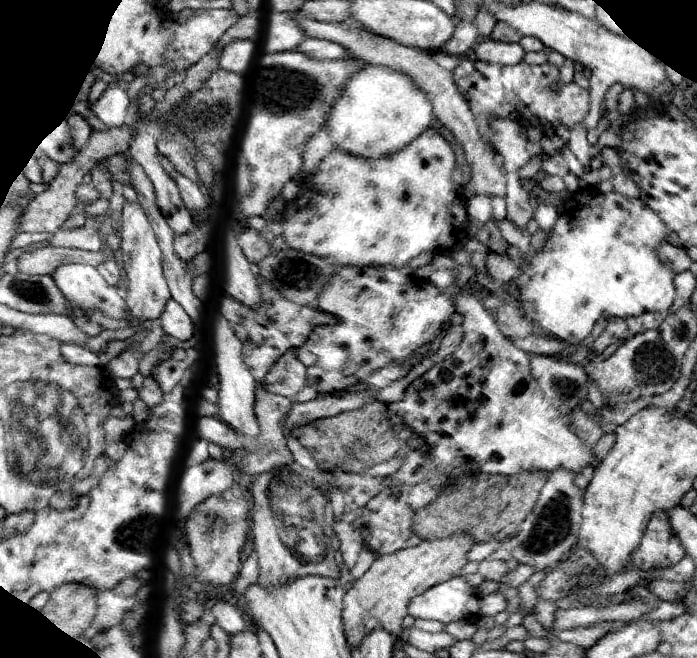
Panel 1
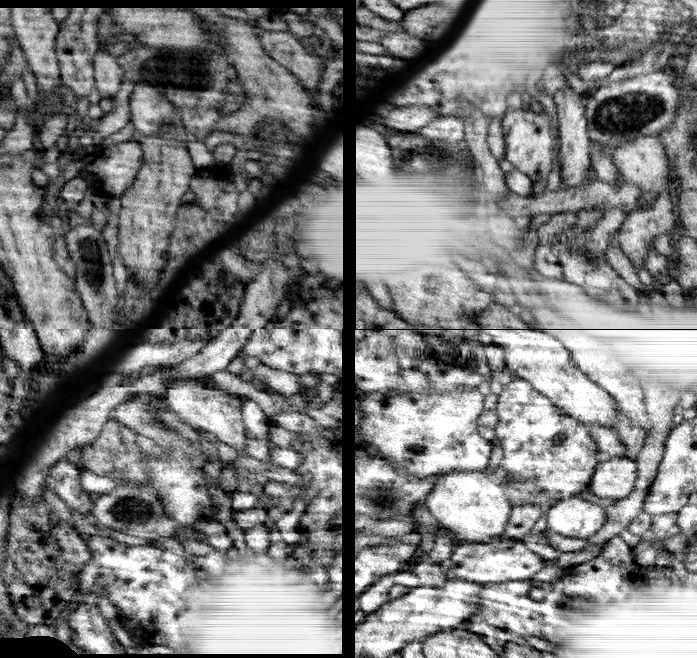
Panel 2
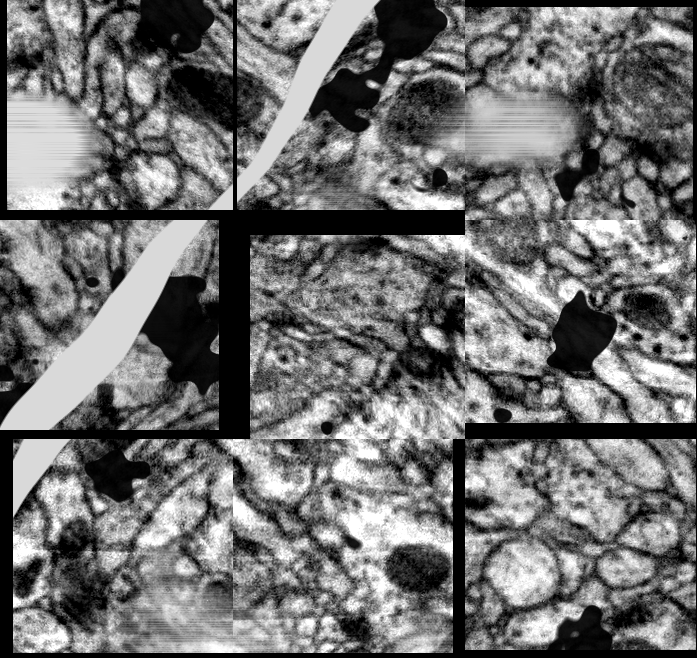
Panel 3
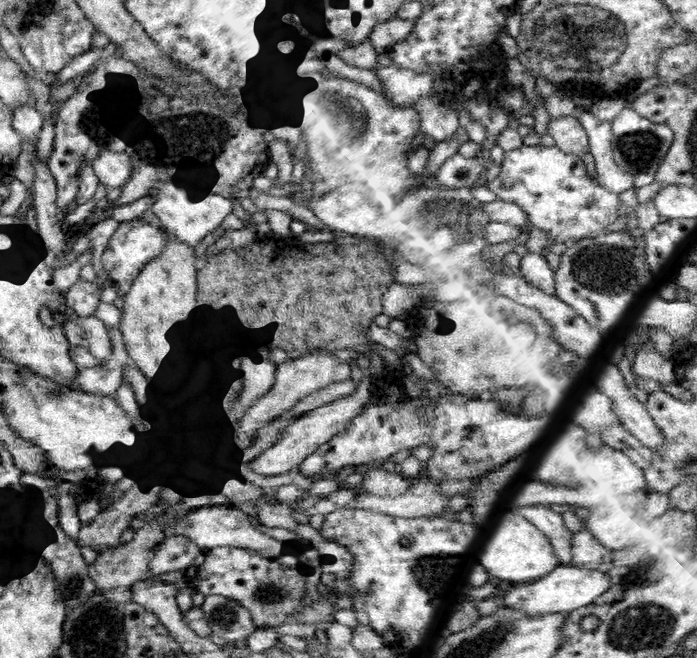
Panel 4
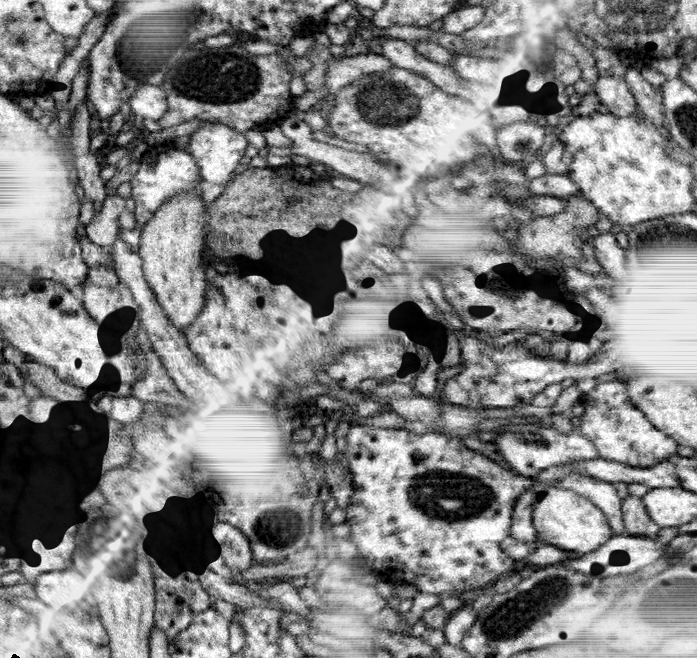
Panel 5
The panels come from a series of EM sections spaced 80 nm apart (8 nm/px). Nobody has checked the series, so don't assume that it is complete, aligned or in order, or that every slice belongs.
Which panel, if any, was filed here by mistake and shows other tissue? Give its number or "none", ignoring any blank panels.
none

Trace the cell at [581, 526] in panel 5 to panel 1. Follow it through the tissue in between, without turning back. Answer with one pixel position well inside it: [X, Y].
[380, 111]

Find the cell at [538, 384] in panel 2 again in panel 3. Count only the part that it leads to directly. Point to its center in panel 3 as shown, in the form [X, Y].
[595, 408]

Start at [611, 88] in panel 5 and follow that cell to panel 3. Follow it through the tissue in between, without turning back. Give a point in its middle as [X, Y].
[640, 202]

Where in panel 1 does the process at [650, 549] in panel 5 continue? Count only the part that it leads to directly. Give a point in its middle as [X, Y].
[414, 21]

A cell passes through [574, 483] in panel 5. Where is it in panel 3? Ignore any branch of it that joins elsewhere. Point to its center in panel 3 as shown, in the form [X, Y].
[573, 563]

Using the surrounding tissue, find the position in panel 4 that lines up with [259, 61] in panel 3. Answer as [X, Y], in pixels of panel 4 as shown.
[215, 94]

